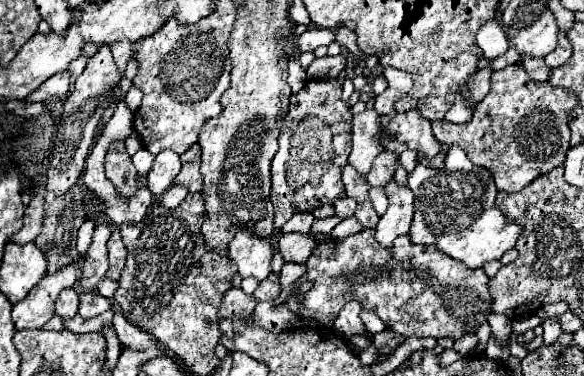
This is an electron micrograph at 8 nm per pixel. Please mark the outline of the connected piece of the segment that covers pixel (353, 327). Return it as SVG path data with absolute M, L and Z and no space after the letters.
M350 301L346 303L346 307L340 311L338 319L334 321L334 331L340 333L342 337L350 337L350 335L356 335L356 333L364 333L366 327L360 319L360 311L362 311L362 305L358 301Z

